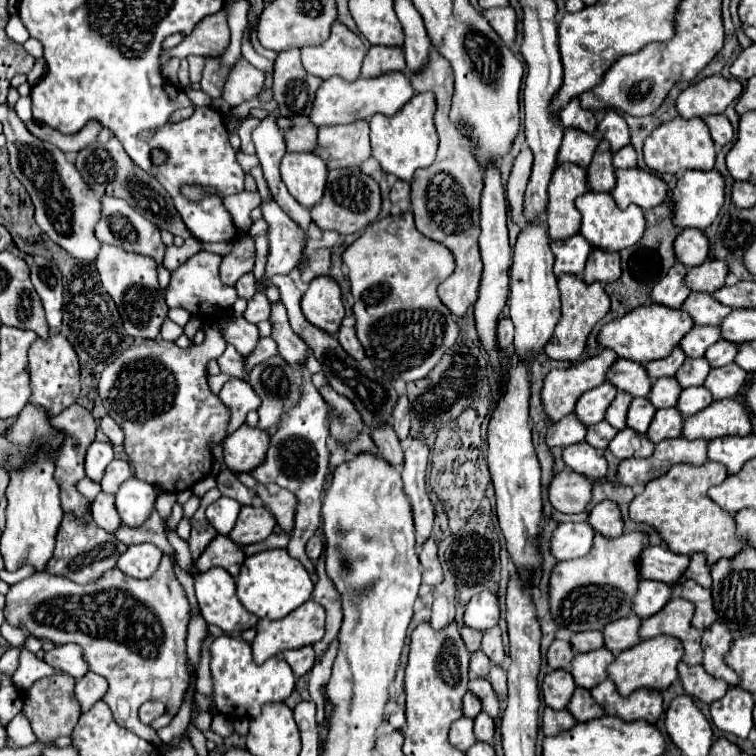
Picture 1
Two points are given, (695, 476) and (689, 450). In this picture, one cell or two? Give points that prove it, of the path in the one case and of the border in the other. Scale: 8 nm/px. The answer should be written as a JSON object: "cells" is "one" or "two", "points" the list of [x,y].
{"cells":"two","points":[[640,490],[650,481],[665,475],[674,465],[692,464],[698,466],[706,463],[707,460]]}

